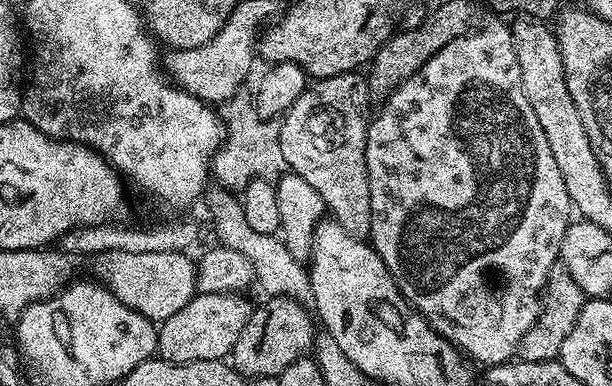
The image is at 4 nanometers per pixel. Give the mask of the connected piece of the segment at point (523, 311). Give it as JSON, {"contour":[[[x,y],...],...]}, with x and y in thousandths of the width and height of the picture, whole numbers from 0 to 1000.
{"contour":[[[809,47],[804,62],[791,60],[781,78],[771,78],[761,93],[734,109],[734,119],[714,130],[714,140],[708,140],[708,150],[701,150],[694,171],[683,176],[668,205],[658,210],[631,251],[627,269],[632,272],[601,319],[596,378],[606,536],[606,640],[629,679],[636,710],[645,723],[645,738],[652,744],[652,759],[678,806],[696,824],[704,852],[725,870],[758,925],[768,927],[778,946],[789,943],[788,948],[837,930],[855,868],[881,832],[884,759],[900,697],[908,692],[913,674],[913,640],[936,560],[936,531],[923,492],[917,440],[910,440],[904,389],[897,389],[897,368],[891,368],[891,337],[884,337],[884,316],[877,316],[877,295],[871,295],[871,282],[864,277],[864,254],[858,254],[833,70],[815,52],[820,49]]]}

